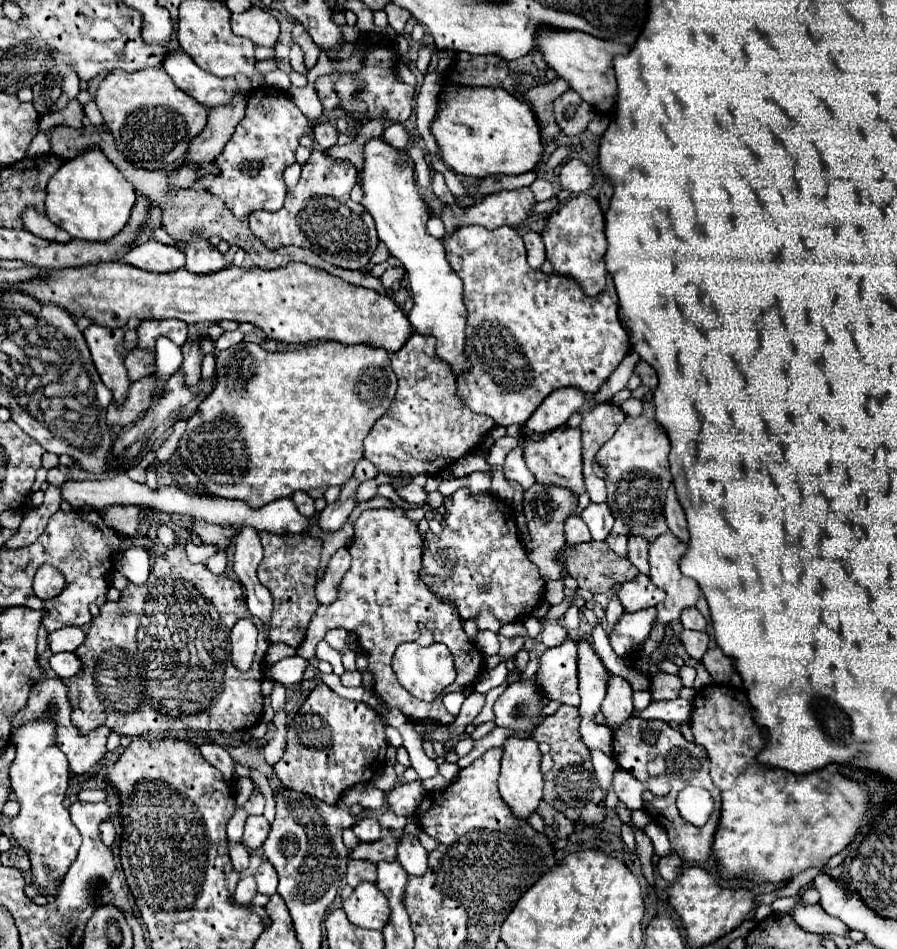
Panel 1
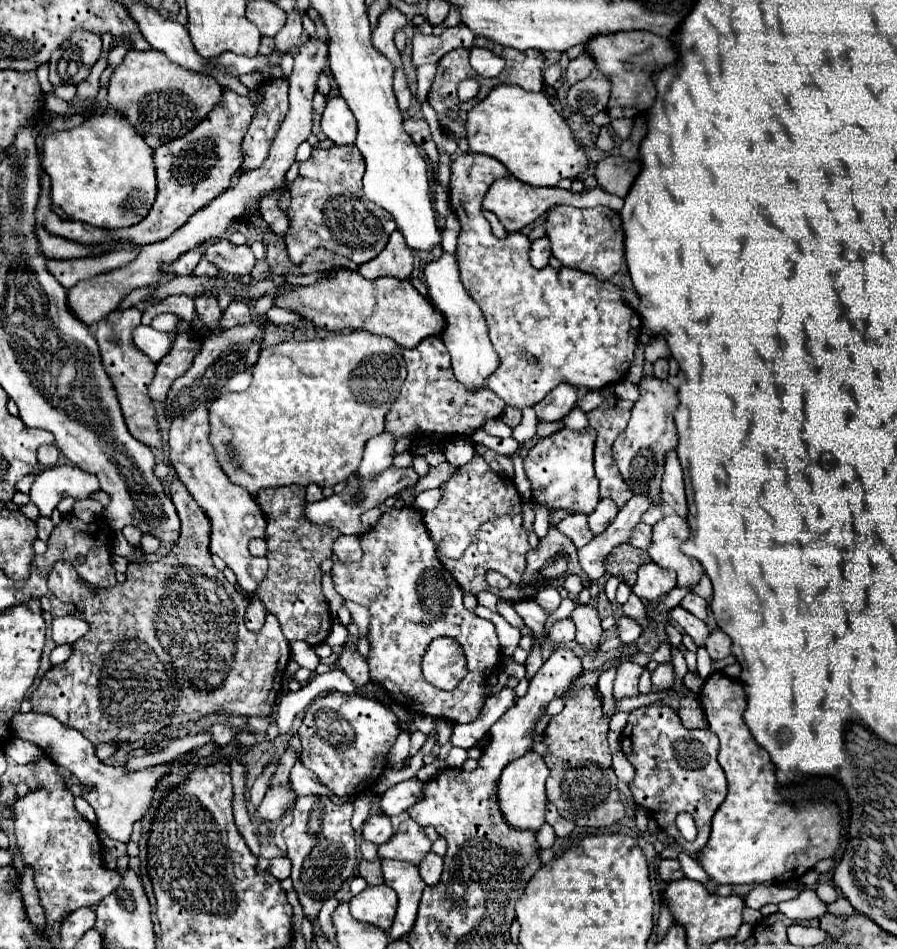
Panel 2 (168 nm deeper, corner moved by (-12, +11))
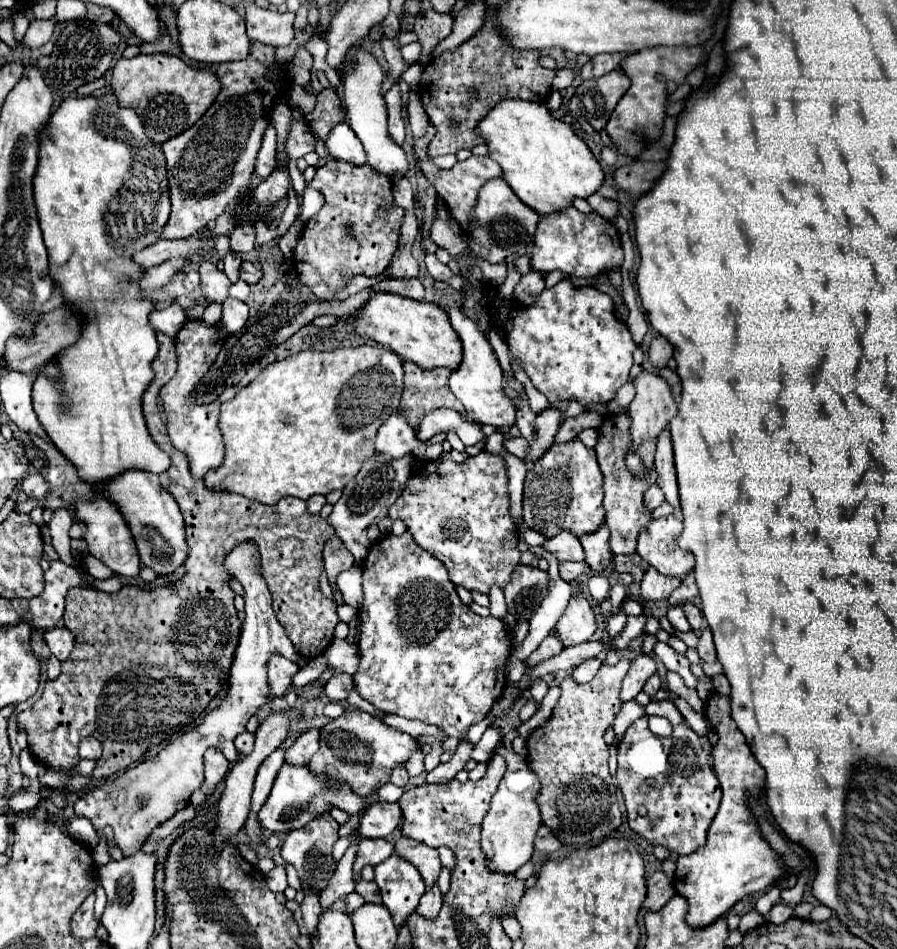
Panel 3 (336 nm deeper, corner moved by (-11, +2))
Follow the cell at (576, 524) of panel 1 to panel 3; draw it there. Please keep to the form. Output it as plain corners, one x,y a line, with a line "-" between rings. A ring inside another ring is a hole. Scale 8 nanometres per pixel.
560,533
558,537
544,541
542,547
558,561
584,561
584,549
576,537
570,537
570,533

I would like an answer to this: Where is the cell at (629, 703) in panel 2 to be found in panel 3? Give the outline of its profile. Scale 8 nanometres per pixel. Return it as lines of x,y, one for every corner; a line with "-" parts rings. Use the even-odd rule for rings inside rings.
620,659
616,665
602,663
596,677
590,683
578,685
572,677
562,681
562,695
552,711
552,717
534,729
534,733
528,735
526,747
528,747
528,767
538,775
540,779
540,791
536,795
536,803
542,815
542,823
550,827
550,831
558,837
564,845
598,845
602,837
610,835
618,829
622,823
620,805
616,799
616,783
614,777
608,771
608,745
604,743
604,731
614,723
614,715
620,711
622,701
618,701
620,685
630,669
630,659

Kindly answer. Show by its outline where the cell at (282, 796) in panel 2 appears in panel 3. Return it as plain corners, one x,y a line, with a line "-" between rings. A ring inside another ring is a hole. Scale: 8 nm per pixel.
284,763
276,775
270,797
266,799
266,803
258,813
262,827
268,829
270,833
290,833
306,827
312,819
320,817
322,813
328,813
332,807
342,809
348,815
358,815
364,807
370,805
368,799
358,797
346,783
338,783
338,789
332,789
326,783
328,783
328,777
324,773
316,775
306,765

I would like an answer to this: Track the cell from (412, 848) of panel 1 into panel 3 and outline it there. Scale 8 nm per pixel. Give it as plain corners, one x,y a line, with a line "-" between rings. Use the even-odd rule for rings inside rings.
434,885
434,889
428,889
422,899
420,899
420,905
418,905
418,915
422,915
424,919
436,919
438,913
440,913
440,907
442,907
442,895
440,895
440,889
438,885

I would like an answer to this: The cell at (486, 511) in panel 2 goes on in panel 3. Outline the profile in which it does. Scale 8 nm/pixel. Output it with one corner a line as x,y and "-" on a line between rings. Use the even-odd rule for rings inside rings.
482,451
476,457
468,457
464,463
456,463
448,453
442,453
436,461
424,461
424,465
414,469
402,495
388,509
388,517
392,521
402,519
406,523
408,533
414,537
414,541
446,565
450,581
454,585
462,585
468,591
478,589
482,593
488,593
492,585
504,587
506,581
510,581
510,573
520,563
520,551
516,543
518,531
508,513
508,505
508,473
506,463
500,455

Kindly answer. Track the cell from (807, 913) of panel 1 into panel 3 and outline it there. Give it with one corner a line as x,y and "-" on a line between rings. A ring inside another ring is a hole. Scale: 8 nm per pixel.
776,903
776,905
770,909
770,913
766,915
766,921
770,921
770,923
782,923
782,921
788,921
790,917
794,917
792,907
786,905
786,903

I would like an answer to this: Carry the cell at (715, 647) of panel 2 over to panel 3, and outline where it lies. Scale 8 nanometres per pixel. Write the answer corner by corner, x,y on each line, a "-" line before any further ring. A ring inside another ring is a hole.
706,627
698,639
698,647
696,647
698,655
702,661
716,661
716,649
714,649
714,641
712,641
712,631

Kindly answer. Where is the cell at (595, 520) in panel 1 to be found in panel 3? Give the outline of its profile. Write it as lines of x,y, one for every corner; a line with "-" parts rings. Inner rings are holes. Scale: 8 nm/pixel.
602,525
602,529
598,529
598,533
590,533
580,539
584,553
586,553
584,561
592,571
604,571
610,565
612,553
608,547
608,537
610,537
610,533

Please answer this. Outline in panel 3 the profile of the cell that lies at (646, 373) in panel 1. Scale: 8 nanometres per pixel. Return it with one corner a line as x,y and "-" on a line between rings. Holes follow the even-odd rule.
664,367
664,369
660,369
660,375
668,381
668,385
670,385
670,389
672,389
672,395
678,399
680,397
680,377
678,377
678,373
676,371
672,371
672,369
668,369
668,367

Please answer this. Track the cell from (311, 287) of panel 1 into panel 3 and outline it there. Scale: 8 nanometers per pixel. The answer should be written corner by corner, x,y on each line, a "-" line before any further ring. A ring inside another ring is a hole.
378,293
362,307
356,321
356,333
374,339
382,347
390,347
404,361
412,361
422,369
458,369
458,363
462,363
462,341
458,339
458,333
454,333
448,313
436,303

